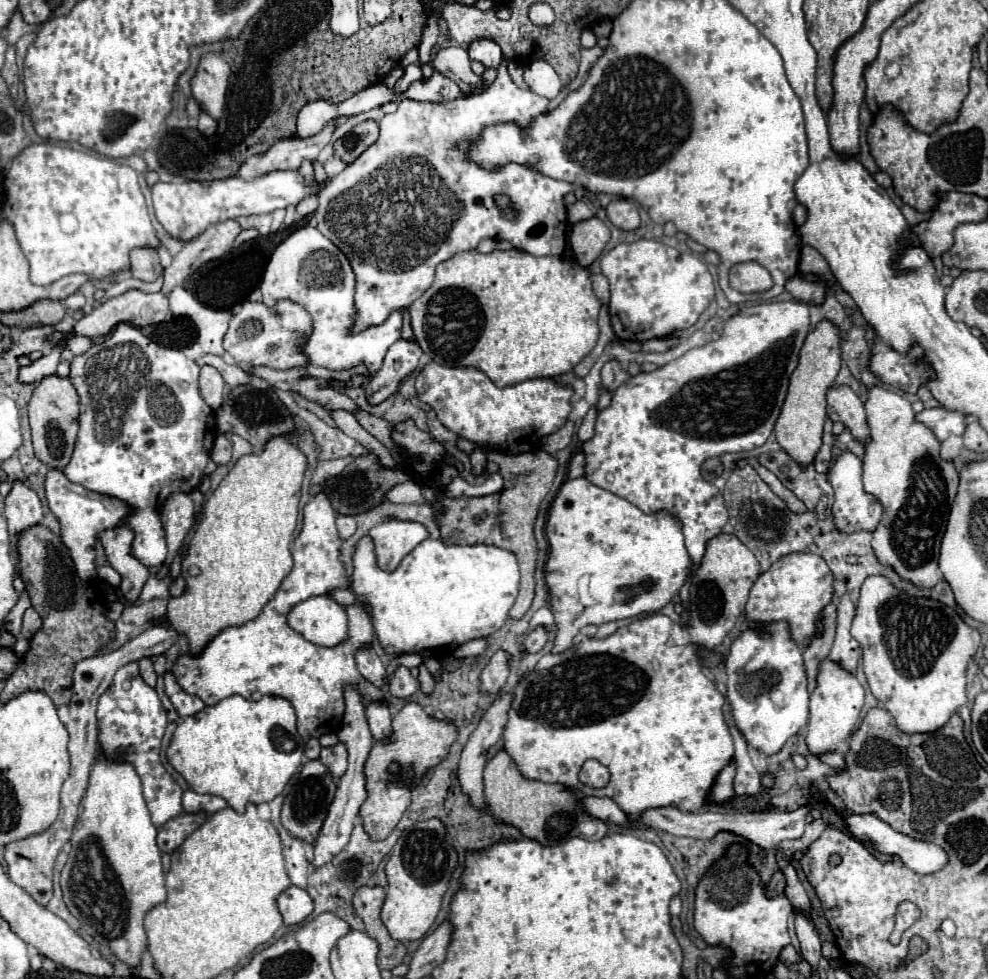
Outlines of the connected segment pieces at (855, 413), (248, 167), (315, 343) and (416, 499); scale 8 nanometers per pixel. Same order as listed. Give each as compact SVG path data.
M833 385L827 391L827 417L841 421L861 441L869 441L869 429L865 421L863 401L853 393L849 385Z
M329 121L321 133L317 133L311 139L299 139L299 137L291 137L291 139L283 139L277 141L267 153L257 155L257 157L249 157L241 169L239 169L239 177L241 179L253 179L277 169L299 169L303 159L313 161L319 151L331 143L333 137L333 129L337 127L337 121Z
M307 225L293 231L271 255L263 281L263 303L273 305L279 299L291 299L301 303L313 317L313 333L305 345L311 365L323 365L329 369L347 369L363 363L373 375L381 369L389 345L401 339L401 313L395 311L383 325L369 327L363 333L349 333L353 323L353 271L347 257L315 227Z
M405 481L401 485L395 485L389 493L387 499L391 503L415 503L415 505L423 505L427 499L421 493L421 487L415 481Z

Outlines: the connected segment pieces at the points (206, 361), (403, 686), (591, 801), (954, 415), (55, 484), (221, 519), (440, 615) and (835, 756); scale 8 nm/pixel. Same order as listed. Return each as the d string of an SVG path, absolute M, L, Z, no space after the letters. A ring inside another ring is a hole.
M205 355L205 357L201 357L197 363L199 363L199 365L211 365L211 367L215 367L215 369L221 373L221 377L225 379L225 383L231 385L231 387L243 385L243 383L247 383L249 377L251 377L251 375L249 375L245 369L241 369L239 365L229 365L229 363L225 363L221 357L215 357L215 355Z
M397 667L395 673L389 677L389 693L399 699L409 699L417 691L417 679L409 673L407 667Z
M587 797L583 801L585 805L585 811L591 815L591 817L597 817L605 823L615 823L615 825L627 825L627 817L625 813L607 797L603 799L597 799L597 797Z
M935 407L935 409L923 409L921 413L915 415L917 421L925 423L939 441L945 441L949 435L963 435L967 417L959 411L947 411L945 407Z
M49 469L47 479L45 479L45 491L47 491L47 501L49 509L61 523L61 541L67 545L71 551L77 575L83 581L95 579L95 537L109 527L119 525L125 517L131 515L131 507L115 497L105 497L105 495L89 495L81 485L71 483L61 469Z
M285 433L271 437L261 453L243 455L211 493L205 503L203 517L195 529L189 551L183 559L181 571L187 581L187 591L181 597L171 597L167 603L167 619L173 629L189 641L189 653L199 653L211 637L231 625L243 625L255 619L261 607L275 595L281 579L291 571L293 559L289 545L297 527L301 483L309 467L307 455L299 449L295 433ZM189 567L199 567L199 575L189 575Z
M363 537L353 555L353 565L355 571L349 589L357 595L359 601L367 601L373 607L373 627L381 647L389 655L431 653L441 657L441 653L453 653L453 649L471 639L495 633L507 621L509 609L515 603L519 589L519 569L515 555L489 545L445 545L439 539L427 539L419 543L393 573L387 573L381 571L375 563L371 537Z
M833 751L833 753L821 753L821 755L817 755L819 757L819 761L823 761L823 763L827 763L827 765L831 765L831 767L835 767L835 769L843 769L843 755L839 753L839 751Z

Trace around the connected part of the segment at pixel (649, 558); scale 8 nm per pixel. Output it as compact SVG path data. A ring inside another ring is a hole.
M585 477L567 479L547 517L545 535L549 541L549 557L545 563L545 583L551 595L551 609L555 615L555 641L551 653L563 653L573 645L573 637L585 625L601 625L607 621L639 617L643 613L657 613L683 587L693 569L693 561L683 545L681 521L667 511L643 513L633 503L593 485ZM581 599L595 599L595 605L585 605Z

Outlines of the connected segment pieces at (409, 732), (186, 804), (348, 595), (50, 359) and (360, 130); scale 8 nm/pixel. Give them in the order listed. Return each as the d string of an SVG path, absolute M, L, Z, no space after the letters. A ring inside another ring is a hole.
M407 703L395 717L393 717L393 735L385 741L375 741L369 757L365 761L365 789L367 789L367 801L359 809L361 825L365 833L369 833L371 841L383 841L389 837L389 833L399 823L401 815L409 807L411 789L421 783L421 779L427 775L427 771L437 765L441 759L445 759L449 745L455 741L457 729L453 723L439 721L423 711L417 703ZM391 761L397 761L401 767L413 767L415 779L413 783L405 781L401 783L387 783L387 765Z
M185 791L183 793L183 811L185 813L205 813L205 815L211 815L211 813L217 813L221 809L227 807L227 801L221 799L221 797L215 797L215 795L199 795L195 791Z
M334 589L333 593L331 593L331 597L333 597L335 601L339 601L339 604L343 606L356 603L355 595L348 589Z
M53 347L47 355L43 355L41 359L33 361L29 367L21 367L19 371L19 381L23 383L39 383L43 377L47 375L53 375L55 369L57 369L57 363L59 363L59 355L61 355L61 347Z
M363 121L353 131L335 141L335 155L341 157L345 163L353 163L373 141L377 141L379 125L375 121Z

